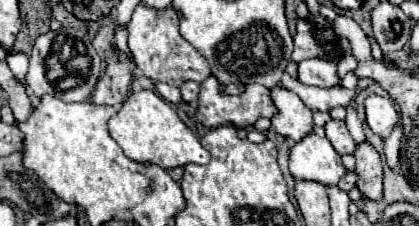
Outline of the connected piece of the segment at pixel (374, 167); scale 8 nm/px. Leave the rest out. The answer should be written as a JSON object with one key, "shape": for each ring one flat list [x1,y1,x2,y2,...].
{"shape":[[363,141,357,145,355,149,355,159,357,159,357,167,355,173,359,175,357,187,361,189,361,193,369,199,381,199,381,181,383,181,383,169,381,169,381,155,377,153,377,149]]}

